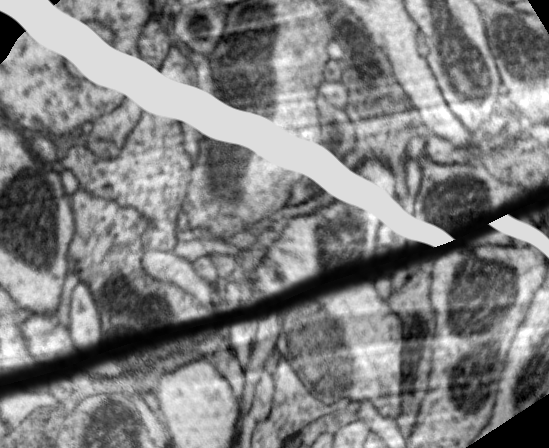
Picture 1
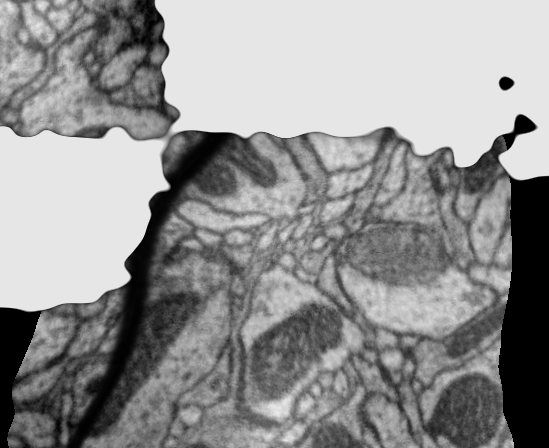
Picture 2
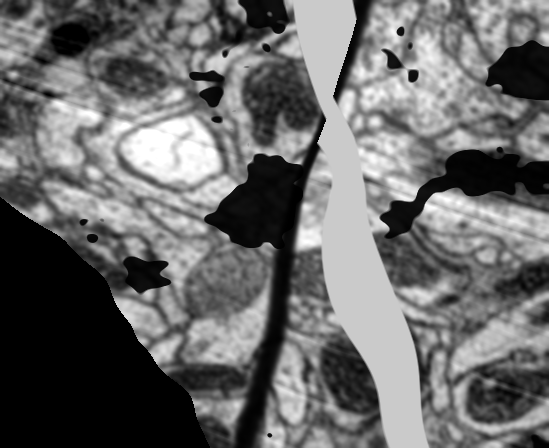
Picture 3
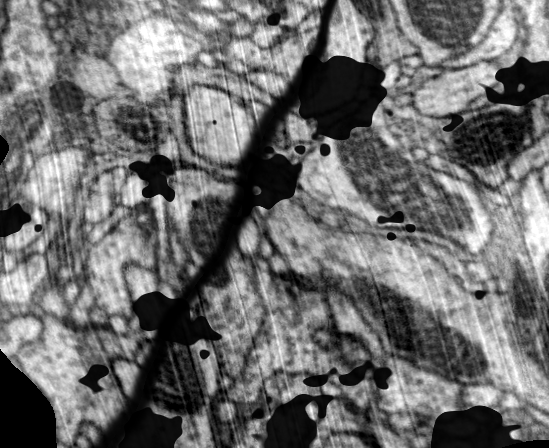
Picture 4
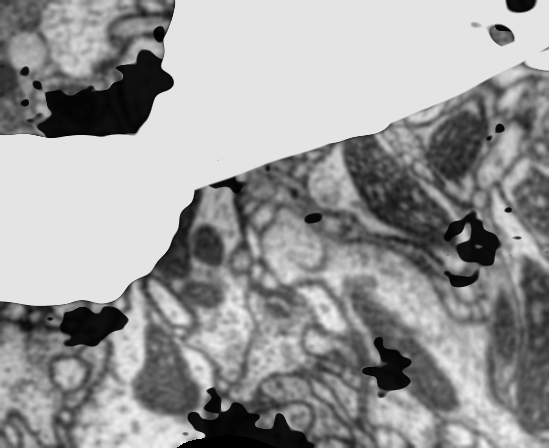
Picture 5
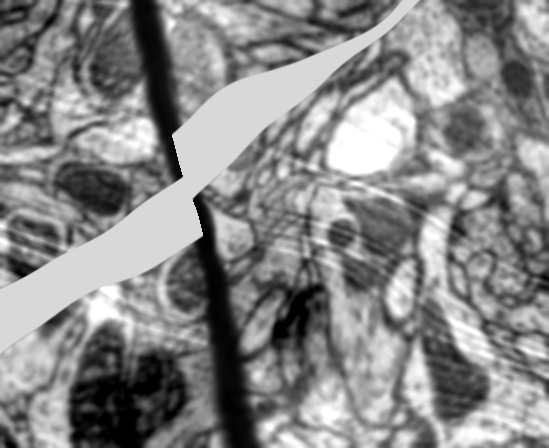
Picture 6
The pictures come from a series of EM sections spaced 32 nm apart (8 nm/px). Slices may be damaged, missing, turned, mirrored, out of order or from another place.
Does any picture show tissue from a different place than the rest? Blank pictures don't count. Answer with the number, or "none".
none

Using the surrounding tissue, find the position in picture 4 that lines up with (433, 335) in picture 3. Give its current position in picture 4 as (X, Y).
(495, 178)

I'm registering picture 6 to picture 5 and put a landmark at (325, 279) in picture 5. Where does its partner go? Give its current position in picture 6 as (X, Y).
(256, 300)

